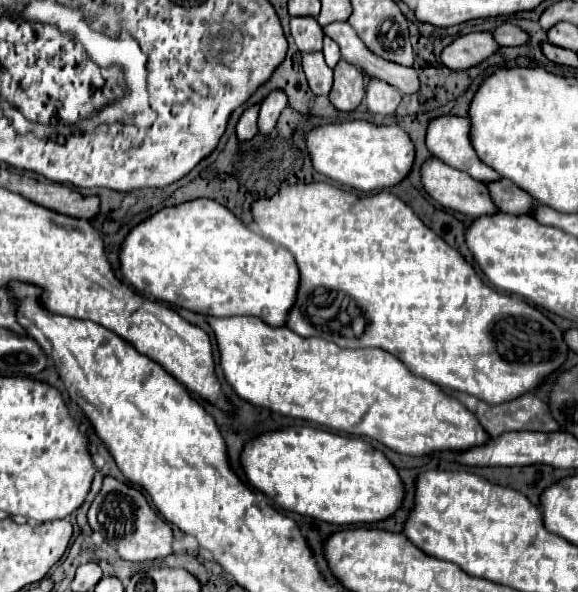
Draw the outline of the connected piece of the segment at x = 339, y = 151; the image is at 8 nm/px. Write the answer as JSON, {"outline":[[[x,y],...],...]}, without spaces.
{"outline":[[[367,120],[317,126],[307,132],[305,144],[311,164],[319,174],[363,192],[399,184],[409,174],[415,156],[413,142],[399,126],[377,126]]]}

